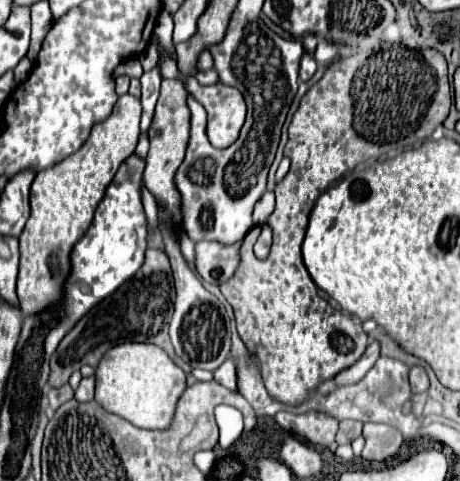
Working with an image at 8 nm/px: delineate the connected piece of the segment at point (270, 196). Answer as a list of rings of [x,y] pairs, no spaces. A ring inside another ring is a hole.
[[[266,190],[262,194],[262,198],[256,202],[256,208],[254,208],[254,224],[262,224],[266,222],[266,218],[272,214],[274,210],[274,192]]]

